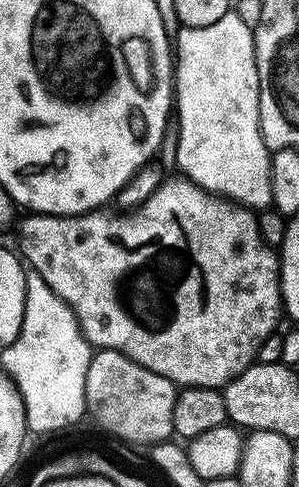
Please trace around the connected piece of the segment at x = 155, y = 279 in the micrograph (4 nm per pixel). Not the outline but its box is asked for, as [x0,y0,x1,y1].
[18,178,282,389]

